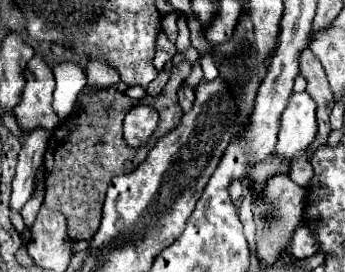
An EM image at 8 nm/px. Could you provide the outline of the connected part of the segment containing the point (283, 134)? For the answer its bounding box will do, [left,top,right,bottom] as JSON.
[276,91,318,159]

